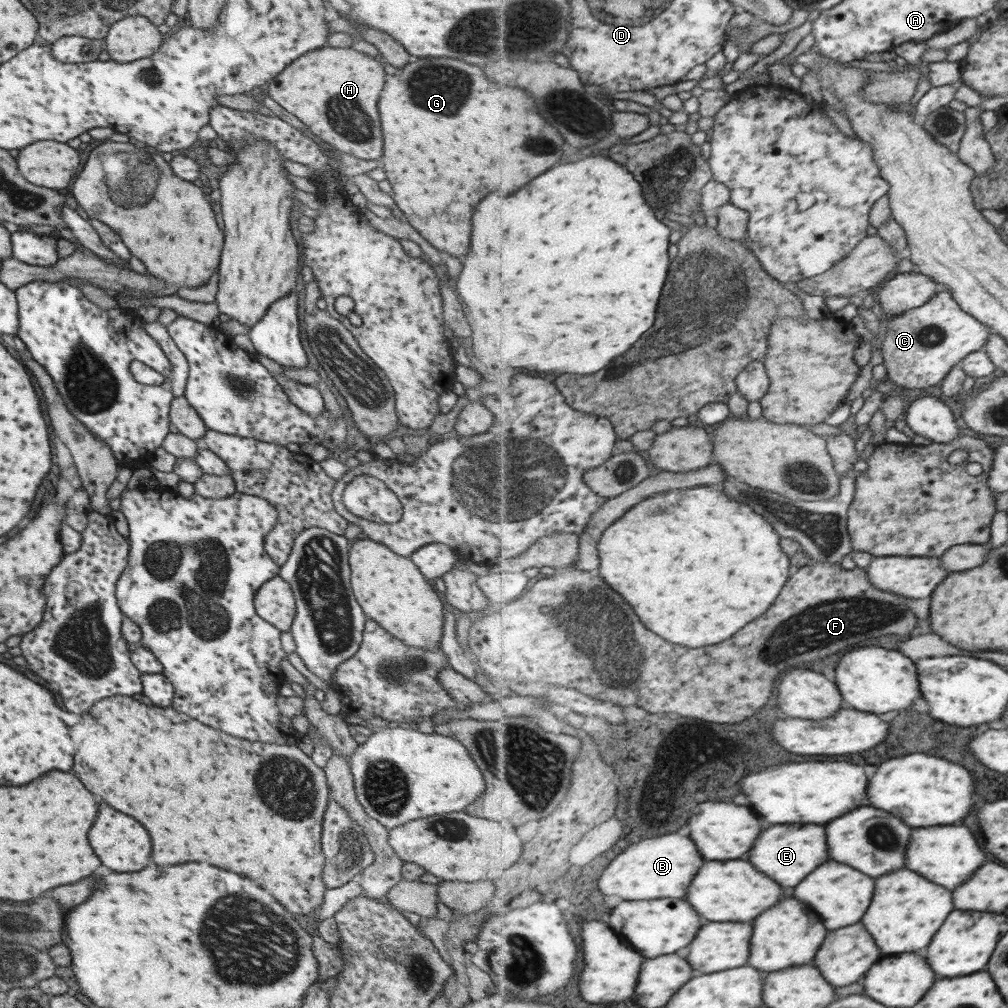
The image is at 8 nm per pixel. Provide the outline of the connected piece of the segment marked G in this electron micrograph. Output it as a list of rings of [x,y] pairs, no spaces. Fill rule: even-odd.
[[[412,58],[395,74],[387,74],[377,110],[383,134],[383,158],[378,161],[391,184],[397,208],[431,246],[451,256],[467,254],[469,216],[485,194],[495,190],[517,192],[563,156],[565,138],[537,112],[535,98],[529,92],[493,84],[477,66],[453,58]]]

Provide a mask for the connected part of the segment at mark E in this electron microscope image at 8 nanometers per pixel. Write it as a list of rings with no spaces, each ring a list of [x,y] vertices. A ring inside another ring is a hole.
[[[817,824],[773,826],[761,834],[761,840],[757,840],[757,846],[751,850],[749,860],[757,866],[757,870],[761,870],[767,876],[771,876],[773,880],[781,882],[781,886],[795,888],[815,868],[819,868],[819,862],[821,864],[829,862],[829,846],[827,846],[825,826],[817,826]]]

